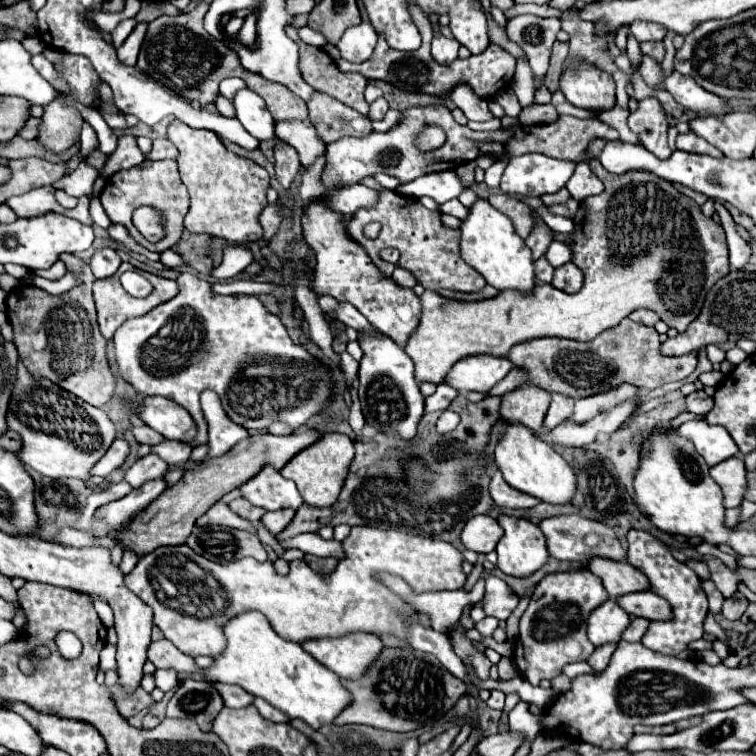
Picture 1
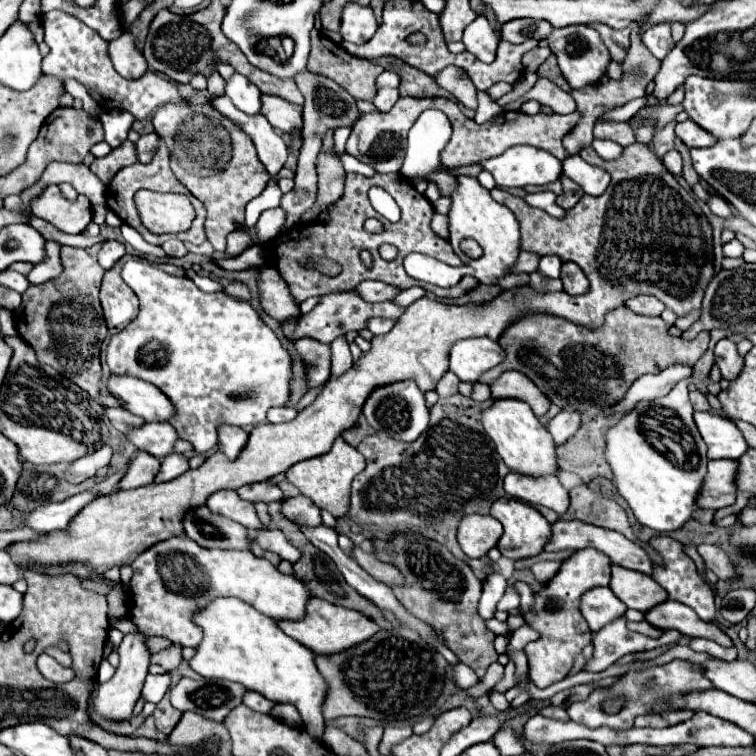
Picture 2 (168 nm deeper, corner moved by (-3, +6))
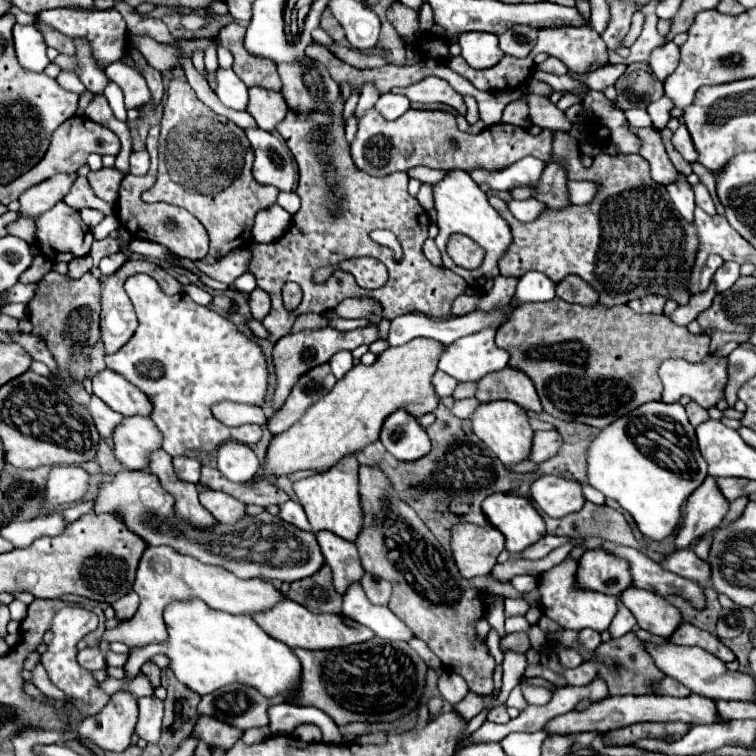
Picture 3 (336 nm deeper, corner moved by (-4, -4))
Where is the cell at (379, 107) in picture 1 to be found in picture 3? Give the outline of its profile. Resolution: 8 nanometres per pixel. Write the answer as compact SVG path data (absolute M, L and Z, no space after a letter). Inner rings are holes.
M385 93L385 95L381 95L379 101L375 103L375 109L377 109L387 121L393 121L393 119L401 117L401 115L409 109L409 99L405 99L405 95Z

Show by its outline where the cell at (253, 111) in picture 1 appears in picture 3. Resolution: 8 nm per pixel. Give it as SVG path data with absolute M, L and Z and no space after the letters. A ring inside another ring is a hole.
M217 69L217 95L223 105L235 111L247 111L249 87L233 73L233 69Z

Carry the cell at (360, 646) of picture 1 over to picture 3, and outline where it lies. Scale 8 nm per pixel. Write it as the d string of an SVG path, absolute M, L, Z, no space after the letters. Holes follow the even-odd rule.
M283 599L277 607L263 611L263 613L253 613L253 619L259 623L261 629L265 629L273 639L283 641L291 649L309 649L309 651L325 651L325 649L337 649L337 647L349 647L355 643L363 643L375 637L375 633L365 627L355 623L353 619L345 615L313 615L299 603L293 603L291 599Z

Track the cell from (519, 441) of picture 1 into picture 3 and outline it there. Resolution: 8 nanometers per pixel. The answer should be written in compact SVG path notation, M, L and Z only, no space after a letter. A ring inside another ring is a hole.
M493 401L493 403L481 403L479 409L471 417L475 435L501 459L505 467L511 467L515 463L527 461L533 447L533 429L529 423L529 415L525 409L515 405L513 401Z

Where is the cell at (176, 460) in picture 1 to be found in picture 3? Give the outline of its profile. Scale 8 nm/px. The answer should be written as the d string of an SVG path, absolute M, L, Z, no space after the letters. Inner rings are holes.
M125 417L113 431L115 457L127 469L147 469L149 455L161 449L161 431L149 417Z

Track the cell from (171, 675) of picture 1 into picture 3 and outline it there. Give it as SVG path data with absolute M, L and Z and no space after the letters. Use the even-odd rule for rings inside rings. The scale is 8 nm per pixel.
M155 695L139 699L139 721L135 733L149 743L157 743L161 737L161 717L163 717L163 701Z

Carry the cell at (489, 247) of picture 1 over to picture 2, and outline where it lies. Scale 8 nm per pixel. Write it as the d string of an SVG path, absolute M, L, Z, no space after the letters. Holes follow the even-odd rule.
M458 175L456 177L456 189L450 195L452 205L450 205L450 213L448 213L448 231L450 231L450 245L456 251L456 255L462 259L462 265L456 269L458 275L452 277L450 285L456 285L465 275L476 277L480 283L492 285L496 281L496 277L508 275L510 267L516 263L518 253L520 253L520 231L518 231L518 221L514 217L514 213L496 203L490 197L490 191L484 189L476 177L468 177L468 175ZM464 237L472 237L478 241L478 245L484 249L484 255L480 259L470 259L460 251L460 241Z

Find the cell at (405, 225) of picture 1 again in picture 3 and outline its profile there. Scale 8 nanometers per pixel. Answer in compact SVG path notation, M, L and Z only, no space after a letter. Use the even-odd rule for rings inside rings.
M343 99L337 101L333 105L333 109L317 111L317 113L313 113L309 117L307 115L303 115L303 117L293 115L293 111L289 111L285 121L281 121L277 125L277 131L287 141L287 147L291 149L291 153L293 153L293 157L297 161L297 167L299 167L297 195L301 197L301 209L297 211L289 231L281 239L273 241L273 243L253 243L251 245L253 259L249 263L249 271L255 275L257 285L271 295L271 303L273 303L271 313L263 319L263 325L271 333L269 341L275 343L277 339L287 335L297 315L331 311L347 297L367 295L367 297L377 299L383 305L383 317L387 317L387 319L395 319L399 315L417 313L417 311L423 313L423 315L429 315L429 317L447 317L451 313L451 305L453 305L455 297L465 293L467 283L465 283L465 279L461 279L451 269L437 267L423 255L423 243L427 239L427 229L429 229L429 215L419 205L419 201L407 193L409 175L407 173L393 173L393 175L387 175L385 179L381 179L381 177L371 177L371 175L365 175L363 171L357 171L357 167L355 167L355 163L353 163L351 155L349 155L349 145L345 143ZM373 229L387 229L387 231L395 233L395 237L397 237L397 241L401 243L401 249L403 249L401 261L395 259L395 255L393 255L393 251L389 247L383 247L383 245L369 239L369 233ZM351 257L375 257L375 259L379 259L381 263L385 263L385 267L389 271L389 281L383 287L373 289L373 291L359 287L355 283L353 275L347 273L347 271L333 271L331 277L325 283L315 283L313 281L313 275L315 275L317 269L333 267L333 265L337 265L337 263L341 263L345 259L351 259ZM287 281L295 281L303 289L303 301L291 313L285 309L283 299L281 299L281 287Z

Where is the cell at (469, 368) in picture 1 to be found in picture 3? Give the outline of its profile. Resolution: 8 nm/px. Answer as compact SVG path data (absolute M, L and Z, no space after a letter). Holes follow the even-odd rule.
M493 329L457 339L441 355L441 371L457 381L479 381L489 373L501 371L509 361L509 353L499 349L493 339Z

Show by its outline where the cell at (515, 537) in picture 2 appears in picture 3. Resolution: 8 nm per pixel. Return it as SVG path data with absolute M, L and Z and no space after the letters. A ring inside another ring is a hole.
M491 495L483 503L483 513L505 535L505 549L509 553L523 553L545 535L543 517L525 497Z

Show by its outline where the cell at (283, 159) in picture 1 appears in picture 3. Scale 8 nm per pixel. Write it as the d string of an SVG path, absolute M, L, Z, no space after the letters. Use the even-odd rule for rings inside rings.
M281 191L279 197L277 197L277 203L279 203L285 211L289 211L291 215L295 215L295 213L299 211L299 207L301 207L301 201L299 201L299 197L297 197L295 191Z

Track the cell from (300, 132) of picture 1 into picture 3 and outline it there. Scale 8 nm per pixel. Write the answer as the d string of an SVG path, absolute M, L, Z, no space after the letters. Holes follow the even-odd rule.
M261 87L249 89L249 109L247 109L257 125L265 131L275 131L277 123L281 123L287 115L287 103L283 95L277 95L275 91L265 91Z

